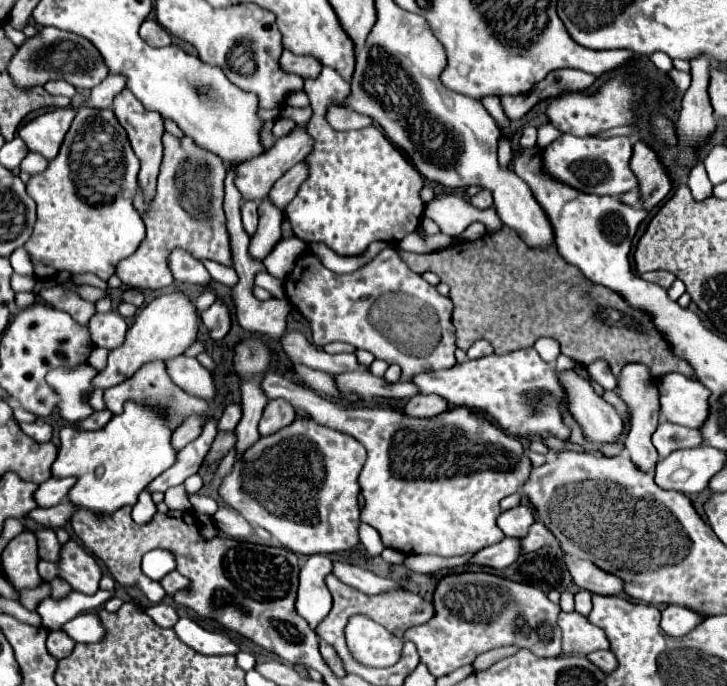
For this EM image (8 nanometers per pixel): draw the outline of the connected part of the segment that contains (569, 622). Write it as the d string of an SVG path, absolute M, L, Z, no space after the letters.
M571 612L559 614L559 628L563 632L563 652L585 656L595 650L607 650L609 642L601 628L593 626L585 616Z

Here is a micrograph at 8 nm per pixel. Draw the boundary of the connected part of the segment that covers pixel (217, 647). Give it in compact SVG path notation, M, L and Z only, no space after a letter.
M179 618L173 630L181 642L207 656L236 655L239 652L239 646L227 634L207 632L191 618Z

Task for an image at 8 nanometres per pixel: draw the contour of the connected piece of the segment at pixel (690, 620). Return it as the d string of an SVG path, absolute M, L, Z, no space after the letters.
M665 606L663 608L663 618L661 618L661 628L669 636L685 636L689 634L697 624L701 624L701 618L683 606Z

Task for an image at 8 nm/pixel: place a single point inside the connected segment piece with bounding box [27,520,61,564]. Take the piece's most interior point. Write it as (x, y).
(48, 546)

